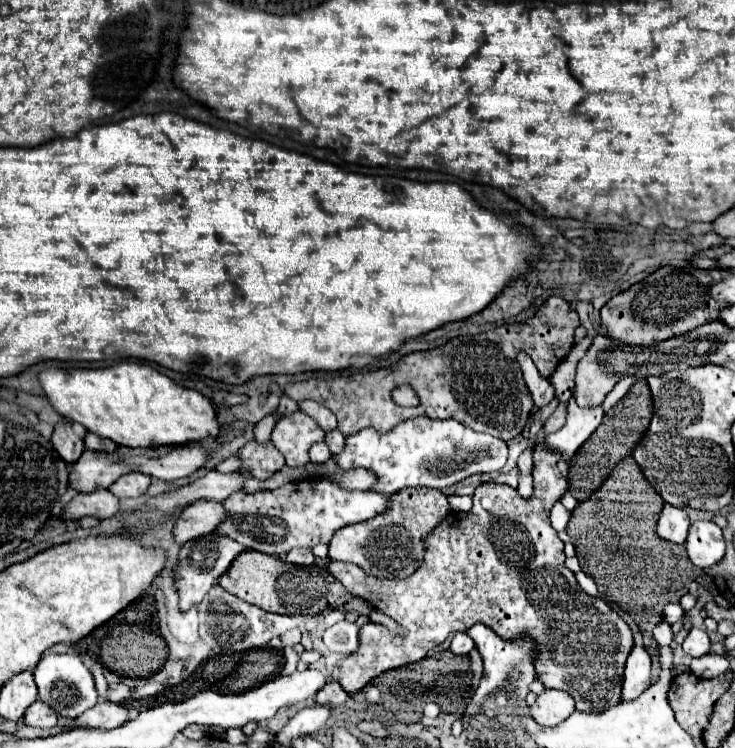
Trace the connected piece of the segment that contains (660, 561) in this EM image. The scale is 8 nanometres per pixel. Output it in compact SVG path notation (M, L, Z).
M628 454L618 466L614 466L600 490L572 510L566 528L580 566L594 578L598 592L630 614L642 634L648 632L648 636L652 636L652 628L662 622L664 606L678 602L688 592L692 580L702 580L702 586L708 584L708 590L714 596L718 594L712 580L704 578L706 574L688 560L684 544L670 544L658 538L656 522L662 508L662 496L650 486L650 482L646 482L640 466Z

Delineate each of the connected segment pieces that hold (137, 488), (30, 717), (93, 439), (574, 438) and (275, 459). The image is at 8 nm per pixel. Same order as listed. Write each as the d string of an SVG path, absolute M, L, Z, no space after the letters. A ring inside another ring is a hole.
M130 472L130 474L118 478L108 490L118 498L132 498L132 496L144 494L148 486L150 486L150 476L146 476L142 472Z
M36 700L24 714L22 722L26 726L38 726L38 728L54 728L58 722L58 716L50 706L46 706L42 700Z
M86 432L84 442L86 442L86 448L90 448L94 452L114 452L118 448L118 444L114 444L112 440L106 440L106 438L92 434L92 432Z
M572 395L568 404L568 420L566 420L566 426L560 428L554 434L548 434L544 438L544 442L550 448L556 448L566 460L570 460L574 456L574 452L598 428L598 424L602 422L602 416L604 416L602 406L580 408Z
M250 440L250 444L242 446L236 456L242 460L242 466L238 468L238 472L250 474L258 480L266 480L274 472L280 472L284 468L284 456L276 450L272 442L260 444L256 440Z

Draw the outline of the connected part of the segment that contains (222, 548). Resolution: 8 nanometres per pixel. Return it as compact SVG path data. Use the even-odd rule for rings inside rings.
M206 534L198 540L190 540L186 544L182 544L180 550L180 558L178 564L174 566L174 584L176 584L176 592L178 592L178 608L180 612L190 610L192 606L200 604L200 600L206 596L206 592L216 584L216 580L230 568L232 560L244 552L246 548L238 542L234 542L232 538L226 536L218 536L218 534Z

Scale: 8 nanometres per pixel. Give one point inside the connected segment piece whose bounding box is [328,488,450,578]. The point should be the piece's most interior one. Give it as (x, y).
(390, 545)

